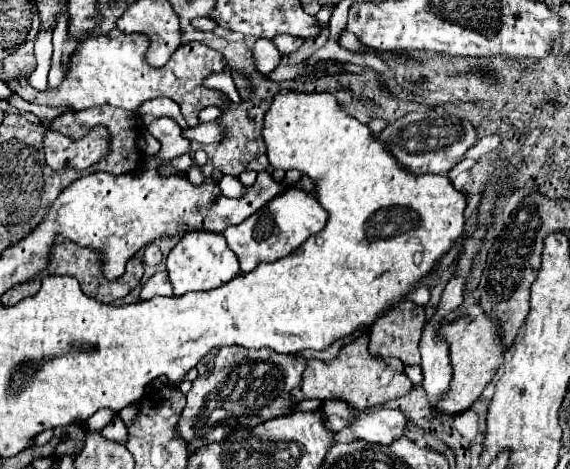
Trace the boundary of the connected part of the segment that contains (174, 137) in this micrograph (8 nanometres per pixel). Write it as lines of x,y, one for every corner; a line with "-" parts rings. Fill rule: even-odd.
158,118
148,124
148,132
162,142
162,150
146,160
146,166
158,166
162,160
172,160
190,152
190,142
182,138
182,128
172,118

